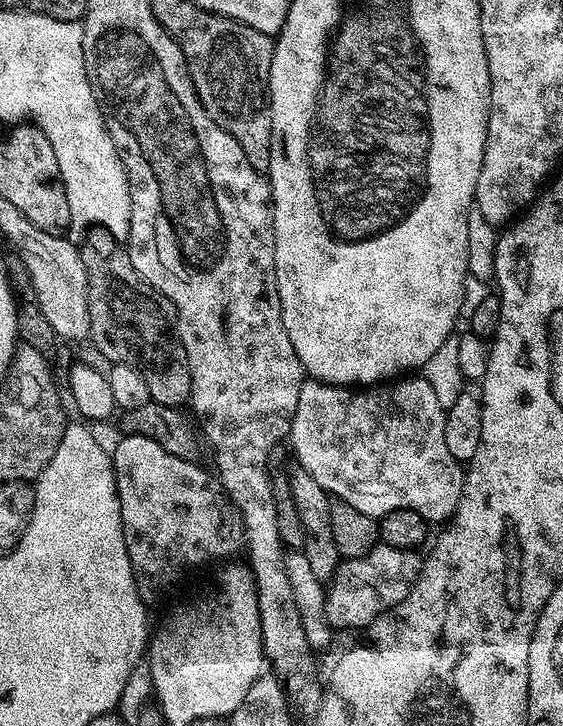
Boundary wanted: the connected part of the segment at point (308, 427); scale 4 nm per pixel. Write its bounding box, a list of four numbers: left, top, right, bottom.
[290,374,465,525]

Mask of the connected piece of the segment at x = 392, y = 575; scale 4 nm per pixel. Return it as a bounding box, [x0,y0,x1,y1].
[325,542,422,629]

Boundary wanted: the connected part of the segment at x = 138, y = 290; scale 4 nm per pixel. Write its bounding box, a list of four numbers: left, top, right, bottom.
[79,226,192,408]

